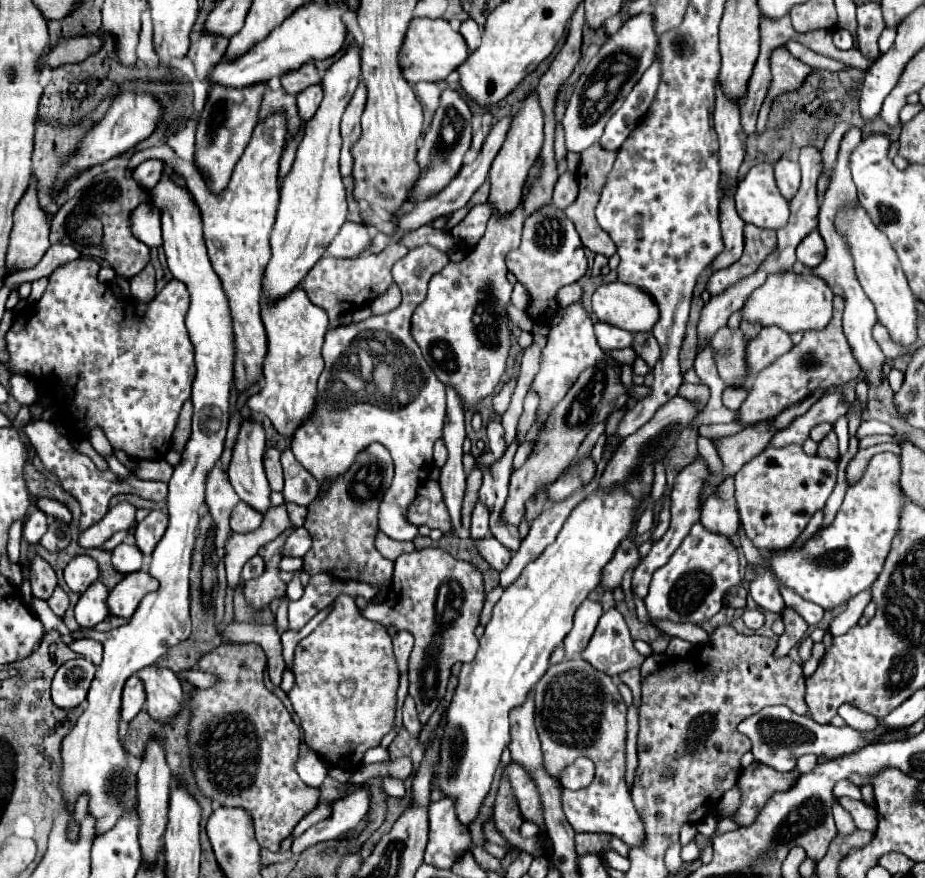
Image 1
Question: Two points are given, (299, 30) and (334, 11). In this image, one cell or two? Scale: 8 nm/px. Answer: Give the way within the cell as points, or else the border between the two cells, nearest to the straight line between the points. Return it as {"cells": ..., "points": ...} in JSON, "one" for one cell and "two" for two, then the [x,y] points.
{"cells":"one","points":[[303,30]]}

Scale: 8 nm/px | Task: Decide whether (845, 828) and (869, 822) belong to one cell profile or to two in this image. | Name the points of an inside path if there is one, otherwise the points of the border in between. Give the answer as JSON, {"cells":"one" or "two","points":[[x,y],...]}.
{"cells":"two","points":[[836,802],[840,803],[843,806],[843,809],[846,809],[847,813],[851,814],[851,817],[854,819],[855,825],[859,829]]}

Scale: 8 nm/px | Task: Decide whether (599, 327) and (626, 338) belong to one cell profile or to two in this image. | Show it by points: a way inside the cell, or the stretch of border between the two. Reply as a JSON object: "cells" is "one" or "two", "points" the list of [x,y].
{"cells":"one","points":[[605,334],[615,334]]}

